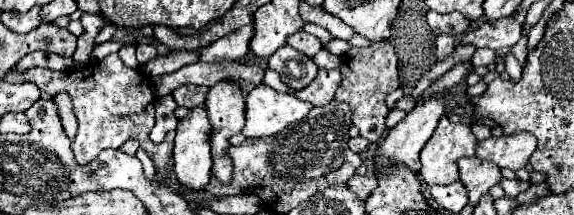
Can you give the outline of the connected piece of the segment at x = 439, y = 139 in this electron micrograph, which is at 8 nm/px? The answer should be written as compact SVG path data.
M446 116L440 118L438 128L420 152L420 178L424 184L448 186L458 180L456 160L470 156L478 140L464 124L454 124Z

